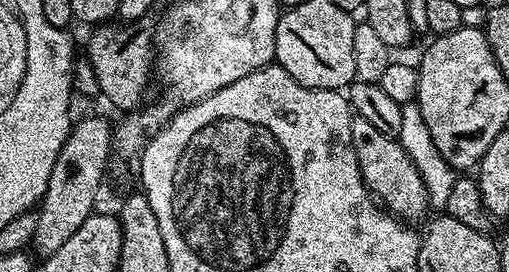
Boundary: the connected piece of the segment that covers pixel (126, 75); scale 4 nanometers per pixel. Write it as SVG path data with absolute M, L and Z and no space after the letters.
M101 24L89 38L87 61L95 68L95 80L100 97L105 97L121 112L133 112L146 101L145 89L155 66L155 34L152 29L137 30L133 24Z

